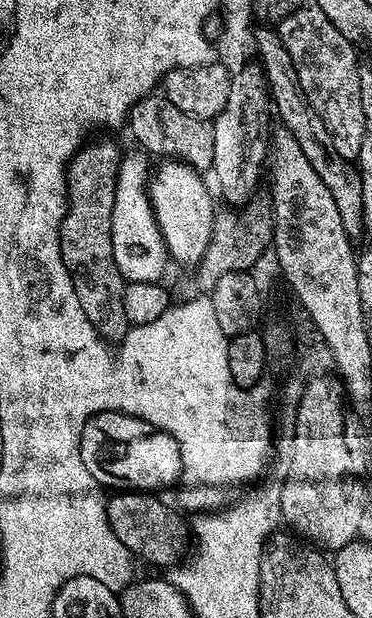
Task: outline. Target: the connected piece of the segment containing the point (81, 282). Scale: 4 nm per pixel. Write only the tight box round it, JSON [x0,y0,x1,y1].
[60,141,130,343]

